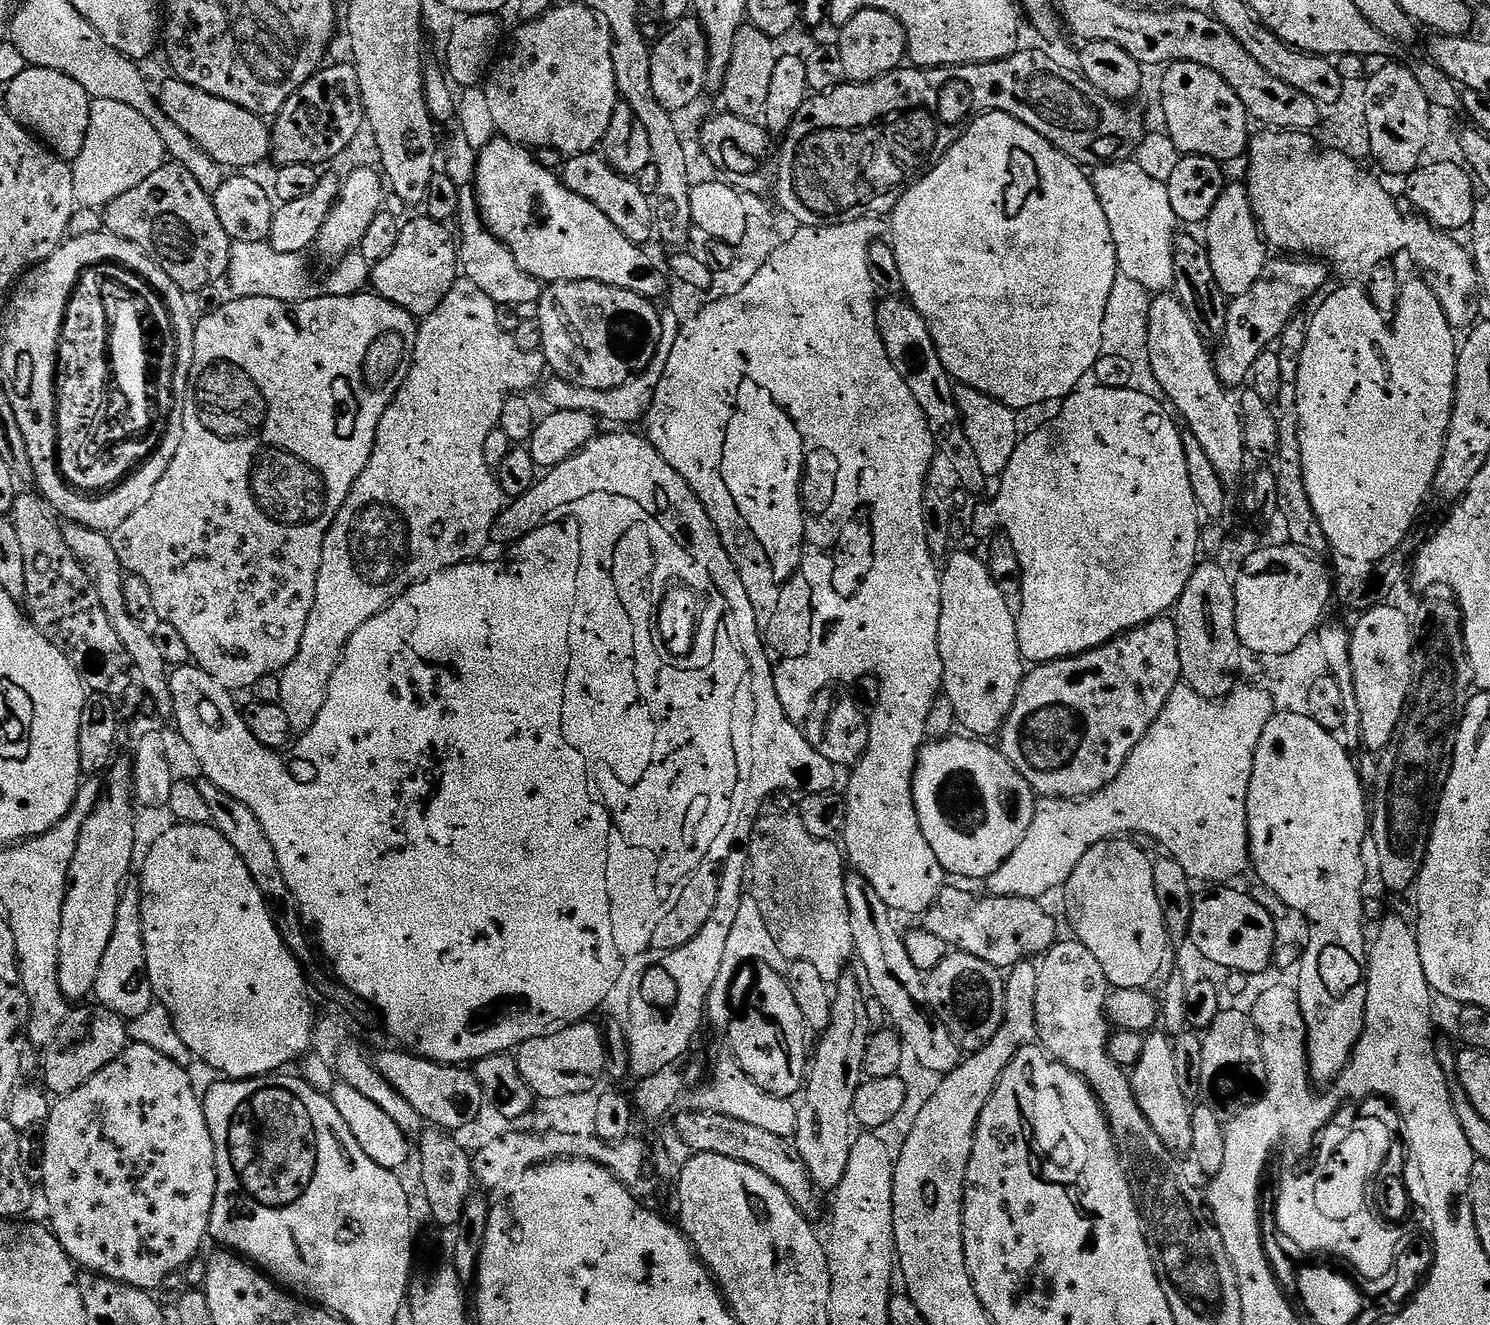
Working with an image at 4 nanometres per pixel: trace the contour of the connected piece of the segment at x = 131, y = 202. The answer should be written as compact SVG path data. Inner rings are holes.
M166 162L134 190L114 198L102 215L107 231L155 253L162 270L186 294L200 292L227 277L234 242L222 230L215 199L178 163Z

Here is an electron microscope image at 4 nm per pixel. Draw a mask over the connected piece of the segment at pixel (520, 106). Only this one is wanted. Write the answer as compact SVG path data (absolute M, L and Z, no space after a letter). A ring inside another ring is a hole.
M576 2L576 4L560 4L557 3L555 6L548 9L546 14L542 14L538 17L537 20L530 20L524 23L521 23L519 26L520 29L517 30L516 33L513 34L512 37L507 37L506 43L503 45L502 51L499 53L498 59L493 63L487 77L486 83L483 85L484 93L486 94L486 102L490 102L490 110L494 113L494 122L496 123L497 133L505 140L512 140L515 144L523 144L527 146L529 149L537 150L539 148L544 147L552 147L554 150L560 150L564 153L565 157L570 156L579 156L581 152L591 152L593 150L599 149L604 142L604 135L606 134L606 130L610 130L610 122L614 118L614 110L616 109L616 105L621 103L622 97L620 91L616 89L616 79L614 78L614 58L612 57L612 31L610 30L610 26L606 22L606 18L602 18L600 15L596 13L596 11L592 8L588 8L582 2Z

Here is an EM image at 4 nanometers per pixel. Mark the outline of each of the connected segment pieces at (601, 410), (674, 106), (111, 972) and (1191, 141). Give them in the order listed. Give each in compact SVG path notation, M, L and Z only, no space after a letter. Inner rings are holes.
M664 308L661 313L661 338L657 346L657 351L653 356L647 370L639 373L630 381L620 387L606 390L594 390L590 388L580 388L568 381L554 376L546 383L546 400L548 405L555 411L560 410L582 410L583 413L590 413L601 421L608 420L614 422L616 426L630 426L632 422L640 421L647 415L649 407L652 405L653 396L656 393L658 382L661 381L662 374L665 373L666 365L670 360L671 351L678 340L682 316L672 308ZM551 380L551 381L550 381ZM604 419L604 420L603 420Z
M694 16L677 21L673 28L653 47L651 58L651 81L658 102L673 114L690 107L707 87L708 78L708 40L704 27Z
M128 890L120 897L114 934L110 934L110 946L106 946L106 954L102 954L94 996L100 999L97 1000L99 1007L109 1008L114 1014L124 1017L125 1021L138 1018L138 1014L146 1014L146 1010L152 1008L154 997L146 966L139 891Z
M1177 60L1165 67L1164 81L1160 84L1160 104L1164 107L1164 124L1166 133L1173 140L1181 154L1205 156L1221 162L1236 160L1245 155L1250 147L1250 117L1238 94L1218 74L1198 66L1194 62Z

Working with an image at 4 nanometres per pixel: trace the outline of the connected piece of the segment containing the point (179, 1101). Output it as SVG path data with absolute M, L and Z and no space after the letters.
M129 1043L124 1053L114 1058L110 1066L98 1070L98 1074L94 1074L90 1082L78 1086L78 1090L74 1090L69 1096L59 1097L51 1105L42 1129L45 1142L42 1188L44 1188L44 1200L48 1203L48 1216L52 1219L50 1227L73 1264L89 1273L105 1276L135 1288L156 1290L159 1284L166 1283L176 1271L177 1275L193 1259L201 1255L200 1247L203 1246L204 1239L207 1241L210 1236L208 1227L216 1197L218 1174L214 1138L206 1122L202 1100L198 1094L194 1094L194 1089L190 1086L188 1069L178 1066L178 1062L170 1062L166 1054L158 1054L158 1050L153 1050L150 1046Z

